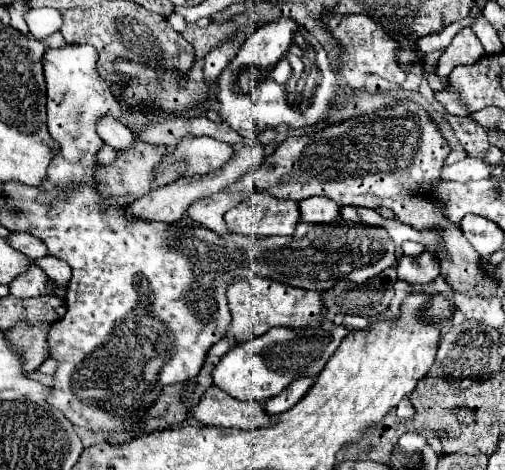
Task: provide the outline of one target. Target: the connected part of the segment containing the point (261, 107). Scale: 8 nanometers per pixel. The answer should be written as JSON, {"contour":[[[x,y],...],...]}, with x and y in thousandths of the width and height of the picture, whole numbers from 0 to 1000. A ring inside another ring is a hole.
{"contour":[[[552,34],[521,51],[485,85],[473,115],[434,162],[430,213],[438,221],[434,243],[442,260],[497,302],[509,302],[517,277],[549,272],[552,264],[572,264],[576,272],[620,268],[648,247],[655,226],[683,217],[667,213],[667,166],[640,98],[576,34]],[[560,123],[572,128],[580,149],[572,170],[552,179],[541,170],[541,149]]]}

